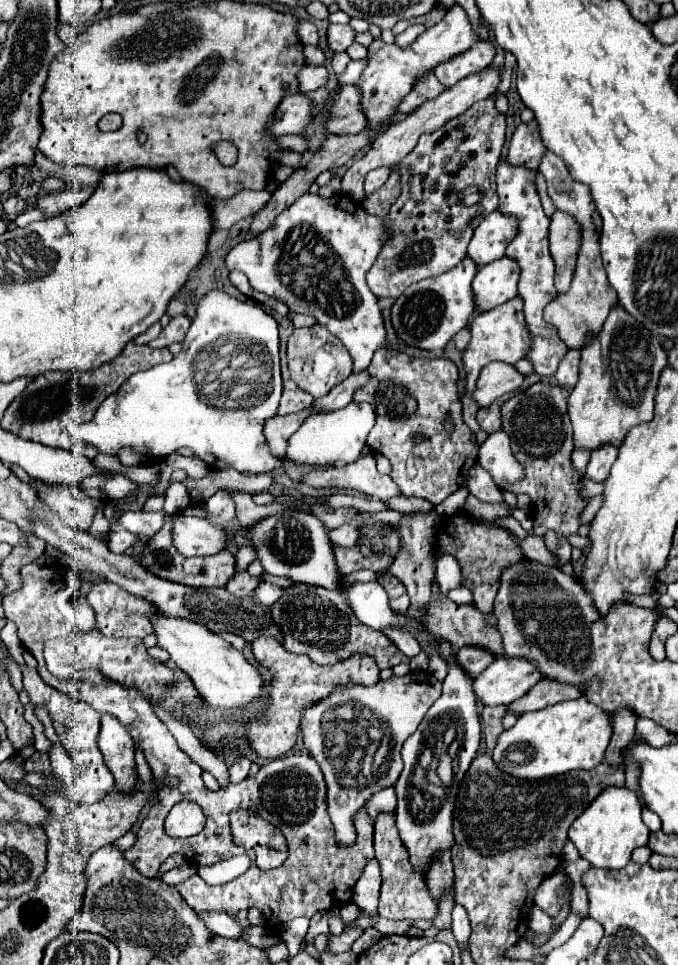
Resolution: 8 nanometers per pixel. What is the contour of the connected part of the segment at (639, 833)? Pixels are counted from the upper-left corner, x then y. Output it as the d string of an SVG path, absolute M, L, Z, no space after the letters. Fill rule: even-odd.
M612 787L600 797L570 825L568 837L576 845L582 859L586 859L592 867L602 869L622 869L636 847L644 847L648 843L648 827L640 817L640 799L634 791L626 787Z

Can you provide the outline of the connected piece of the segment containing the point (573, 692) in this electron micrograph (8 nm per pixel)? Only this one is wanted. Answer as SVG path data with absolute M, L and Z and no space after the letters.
M542 679L522 699L510 703L508 705L508 711L516 713L516 715L522 715L522 713L528 713L528 711L540 711L540 709L550 707L550 705L556 705L560 701L578 699L580 695L582 693L576 687Z

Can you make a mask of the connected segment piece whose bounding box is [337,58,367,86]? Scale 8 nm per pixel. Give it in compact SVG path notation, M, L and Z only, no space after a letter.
M366 58L362 60L350 61L345 71L337 75L338 84L341 86L355 84L360 78L360 75L362 74L362 71L365 69L366 65Z

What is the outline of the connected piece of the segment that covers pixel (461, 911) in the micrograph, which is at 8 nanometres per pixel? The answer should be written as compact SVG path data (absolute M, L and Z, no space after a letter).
M454 905L452 909L452 933L458 941L458 945L468 945L468 937L470 937L470 923L468 923L468 913L462 905Z

